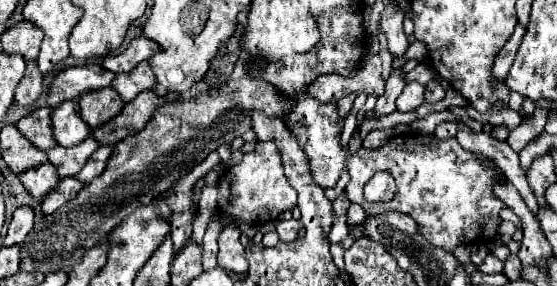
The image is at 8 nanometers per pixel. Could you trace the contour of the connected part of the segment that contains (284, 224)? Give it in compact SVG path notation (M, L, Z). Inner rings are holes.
M290 218L290 220L278 220L276 222L276 232L278 232L278 236L280 236L282 242L296 240L300 228L302 228L302 222L294 220L294 218Z

